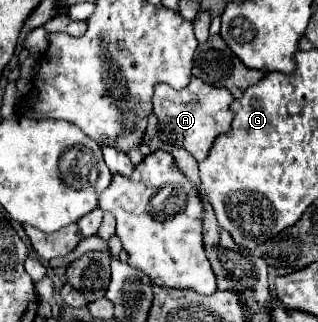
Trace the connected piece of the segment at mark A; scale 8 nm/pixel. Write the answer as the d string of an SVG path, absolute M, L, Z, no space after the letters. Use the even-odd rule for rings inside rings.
M196 77L190 79L188 87L176 91L166 83L158 83L154 87L152 103L154 103L154 115L158 117L160 123L160 139L162 141L174 141L174 145L184 147L196 161L204 161L208 155L208 149L212 147L212 141L220 133L230 131L230 121L232 121L232 111L230 111L230 101L232 93L222 87L212 87Z

